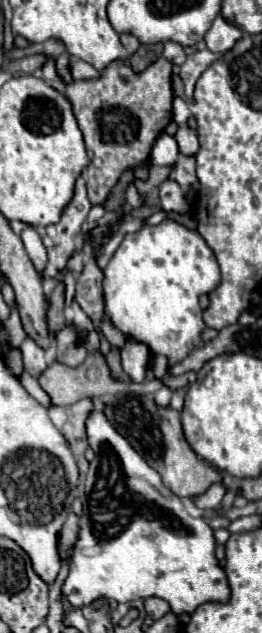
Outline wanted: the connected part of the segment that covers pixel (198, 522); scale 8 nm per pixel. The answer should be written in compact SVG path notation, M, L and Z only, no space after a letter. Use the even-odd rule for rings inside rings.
M93 411L91 417L87 419L87 437L89 437L89 445L91 449L95 451L95 459L91 461L91 467L89 467L89 473L87 473L87 479L85 479L85 495L87 495L87 501L83 505L83 513L81 513L81 521L79 521L79 539L77 539L77 545L73 547L73 561L69 565L69 577L65 579L65 585L63 585L63 595L67 601L73 601L73 607L83 607L87 603L93 603L95 599L99 597L107 597L107 599L115 599L117 603L129 603L129 601L135 601L135 599L147 599L147 597L161 597L169 603L171 611L175 615L183 615L183 613L193 613L199 605L207 603L207 601L217 601L217 603L227 603L229 601L229 595L231 595L231 589L229 589L229 583L227 583L227 575L223 571L223 567L219 565L219 559L215 557L215 537L213 537L213 529L209 527L209 523L203 519L203 517L191 517L181 499L163 485L159 473L149 467L145 463L145 459L115 431L115 427L111 427L111 423L107 421L107 417L103 415L103 411Z

